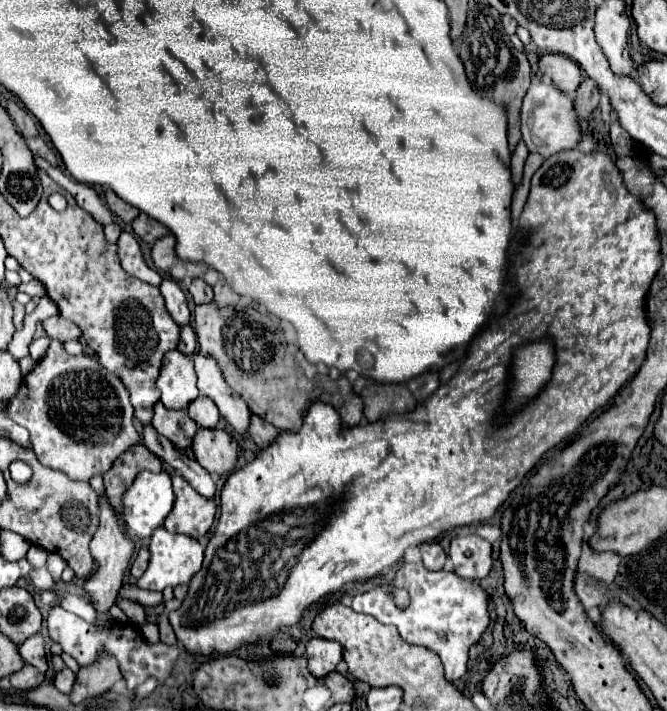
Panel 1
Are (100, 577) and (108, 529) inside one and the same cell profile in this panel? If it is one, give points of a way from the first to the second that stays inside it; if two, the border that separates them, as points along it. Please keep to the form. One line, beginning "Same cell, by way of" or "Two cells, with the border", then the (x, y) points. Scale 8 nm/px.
Same cell, by way of (111, 564)

